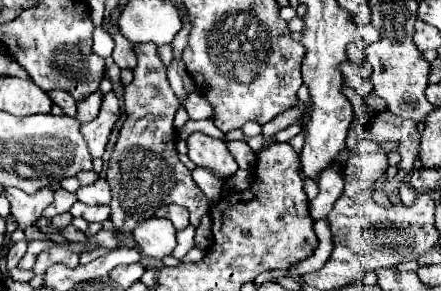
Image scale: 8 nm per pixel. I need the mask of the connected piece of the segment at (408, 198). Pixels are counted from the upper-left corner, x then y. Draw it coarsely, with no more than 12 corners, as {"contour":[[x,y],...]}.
{"contour":[[408,182],[398,188],[402,204],[410,206],[418,192]]}

